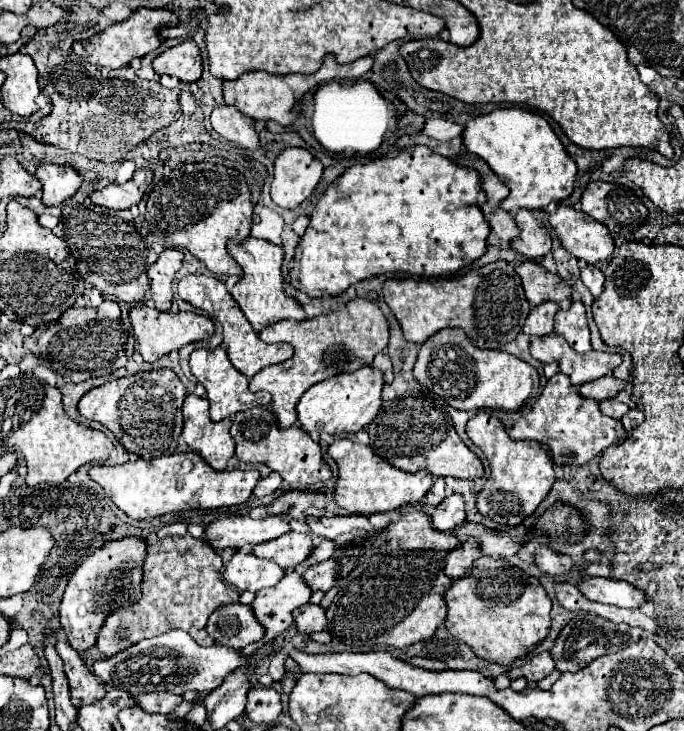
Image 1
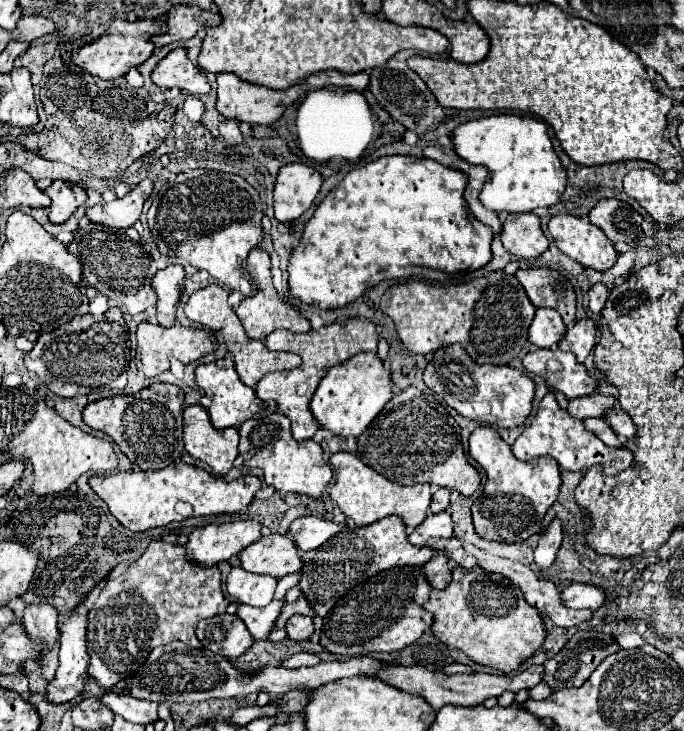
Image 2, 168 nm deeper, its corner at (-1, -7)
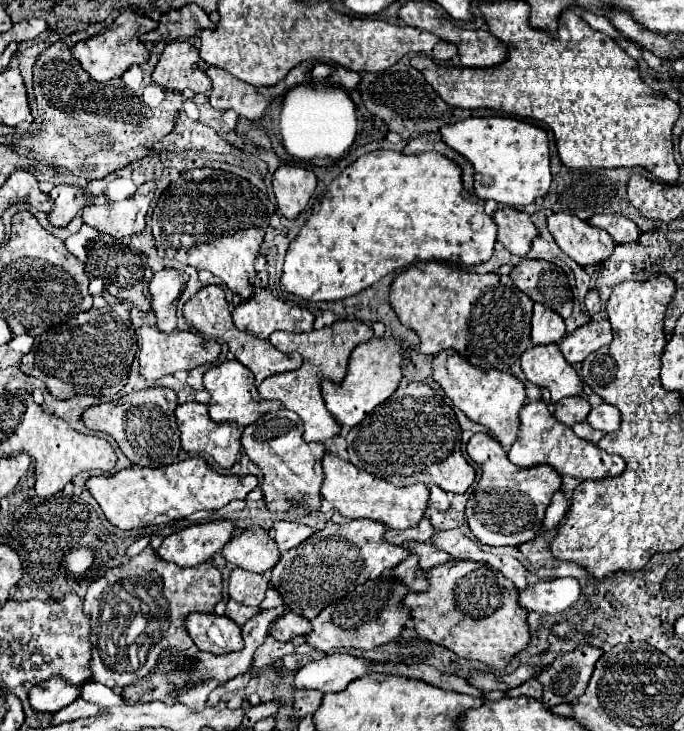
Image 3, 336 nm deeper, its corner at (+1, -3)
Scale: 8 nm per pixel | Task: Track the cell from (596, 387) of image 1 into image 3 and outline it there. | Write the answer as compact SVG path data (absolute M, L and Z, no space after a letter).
M573 396L573 398L565 398L565 400L557 402L553 416L565 426L573 426L587 418L589 408L591 408L591 404L587 400L583 400L581 396Z

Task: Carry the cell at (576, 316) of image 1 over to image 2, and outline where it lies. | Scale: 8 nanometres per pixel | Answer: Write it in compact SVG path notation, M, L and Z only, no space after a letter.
M583 318L583 320L577 320L573 326L567 328L567 332L563 334L561 342L559 342L559 348L561 350L569 350L577 356L579 362L583 362L589 354L591 354L591 348L595 346L595 324L591 318Z

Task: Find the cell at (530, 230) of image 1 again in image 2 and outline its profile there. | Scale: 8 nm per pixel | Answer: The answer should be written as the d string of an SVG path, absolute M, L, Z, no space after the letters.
M533 212L509 214L503 224L501 242L507 252L519 258L537 258L549 248L549 240L541 232L541 218Z

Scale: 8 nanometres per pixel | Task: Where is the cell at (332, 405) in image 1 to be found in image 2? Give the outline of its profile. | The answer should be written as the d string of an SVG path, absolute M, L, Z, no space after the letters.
M357 354L351 360L333 366L327 376L321 380L319 388L311 400L313 418L323 430L333 432L335 436L361 436L361 432L371 424L371 420L383 410L391 400L391 378L377 354Z

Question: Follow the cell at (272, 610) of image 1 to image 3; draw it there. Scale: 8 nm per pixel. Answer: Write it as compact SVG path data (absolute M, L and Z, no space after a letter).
M229 600L229 602L227 602L227 608L225 608L225 616L231 618L233 622L237 622L239 626L245 624L245 620L253 618L257 612L259 612L259 608L249 608L249 606L237 604L235 600Z

